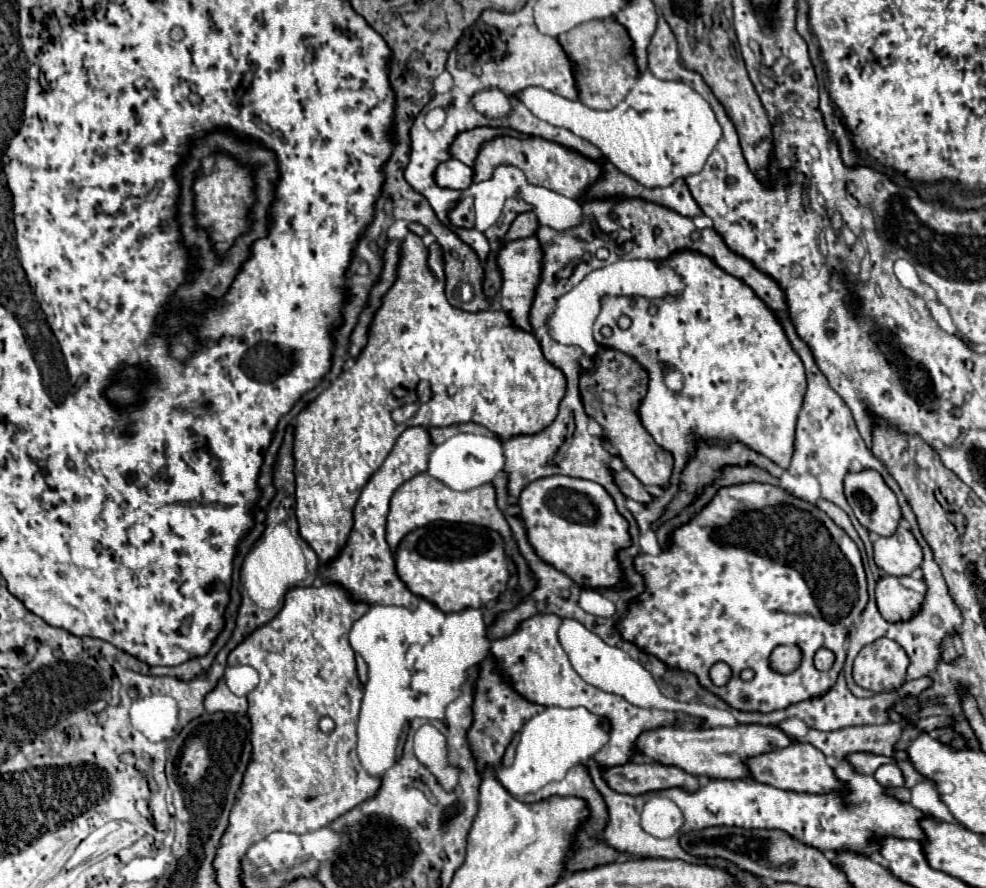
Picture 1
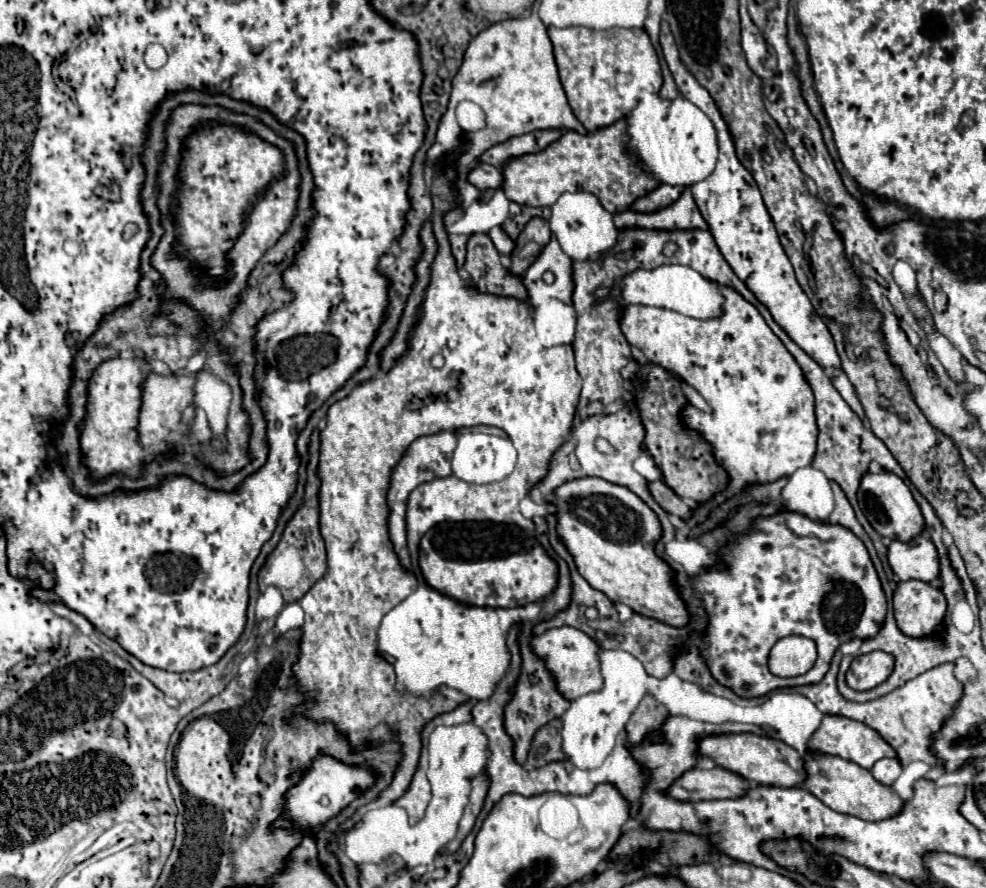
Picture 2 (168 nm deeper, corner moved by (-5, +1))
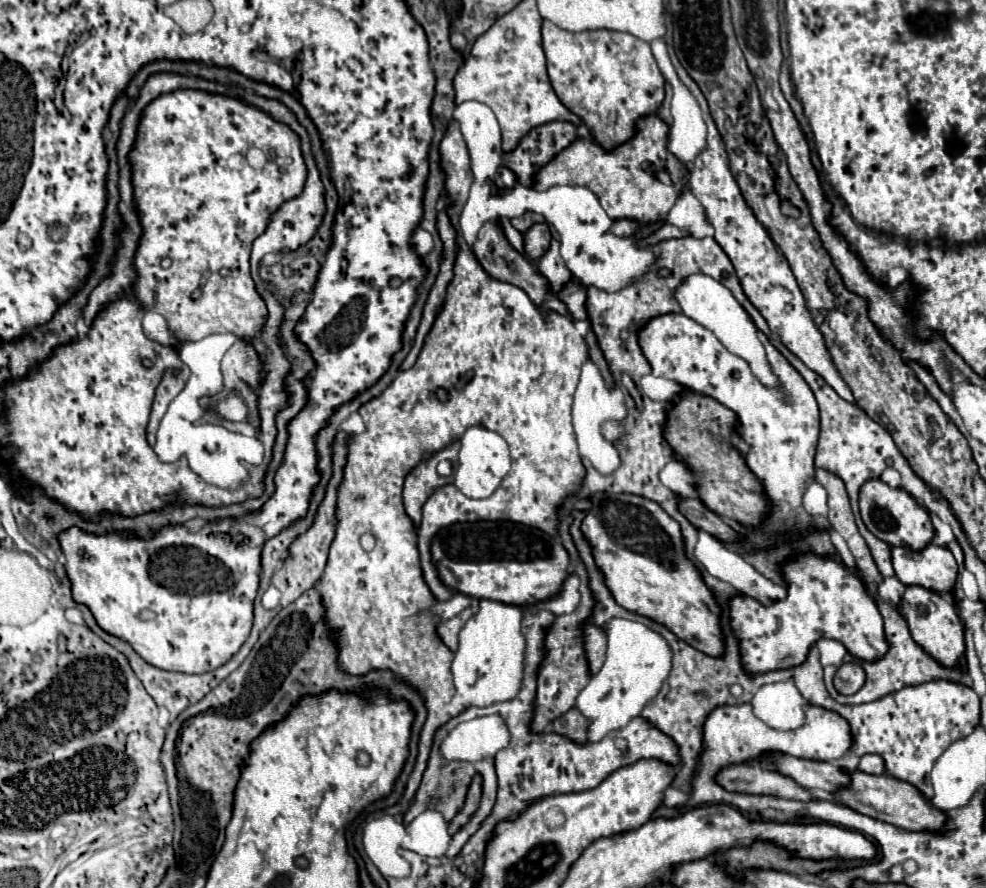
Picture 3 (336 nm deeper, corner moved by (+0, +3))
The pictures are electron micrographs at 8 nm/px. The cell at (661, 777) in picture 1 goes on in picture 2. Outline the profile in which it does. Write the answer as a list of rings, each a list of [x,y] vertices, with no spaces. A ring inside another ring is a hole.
[[[688,769],[672,787],[664,793],[672,795],[676,801],[700,801],[700,799],[736,799],[748,791],[748,783],[722,769]]]

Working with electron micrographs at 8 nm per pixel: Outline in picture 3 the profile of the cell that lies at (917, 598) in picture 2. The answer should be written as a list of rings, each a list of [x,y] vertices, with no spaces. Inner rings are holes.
[[[907,587],[905,595],[899,603],[899,611],[909,625],[911,637],[923,647],[925,653],[935,657],[935,661],[939,661],[939,665],[955,667],[963,661],[963,657],[965,657],[963,623],[957,617],[955,609],[939,593],[927,591],[923,587]]]

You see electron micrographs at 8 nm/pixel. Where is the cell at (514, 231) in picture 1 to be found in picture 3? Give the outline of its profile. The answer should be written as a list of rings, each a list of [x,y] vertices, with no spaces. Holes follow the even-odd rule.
[[[535,223],[527,233],[525,233],[525,251],[529,255],[529,259],[539,259],[551,243],[551,231],[549,225],[545,223]]]

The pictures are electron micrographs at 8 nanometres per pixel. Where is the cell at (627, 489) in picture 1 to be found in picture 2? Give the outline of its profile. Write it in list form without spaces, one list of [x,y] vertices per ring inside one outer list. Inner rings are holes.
[[[650,481],[648,491],[652,491],[652,497],[664,511],[684,517],[684,519],[692,515],[692,509],[680,497],[676,497],[676,493],[670,487],[666,487],[662,481]]]

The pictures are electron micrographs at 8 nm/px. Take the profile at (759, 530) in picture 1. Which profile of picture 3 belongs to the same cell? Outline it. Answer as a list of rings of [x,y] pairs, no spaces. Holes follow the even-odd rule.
[[[809,553],[787,563],[783,575],[789,585],[785,601],[765,605],[747,595],[731,599],[731,627],[739,637],[747,673],[757,675],[795,667],[805,661],[809,647],[821,637],[841,641],[853,657],[863,661],[875,661],[875,657],[887,653],[883,617],[877,603],[843,563]]]

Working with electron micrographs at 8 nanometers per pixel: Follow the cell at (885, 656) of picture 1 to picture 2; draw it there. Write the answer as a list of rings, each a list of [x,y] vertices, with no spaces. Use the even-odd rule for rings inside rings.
[[[872,651],[872,653],[860,655],[852,661],[846,673],[846,681],[856,691],[874,689],[876,685],[884,683],[888,675],[892,675],[894,663],[896,663],[894,655],[888,655],[886,651]]]

